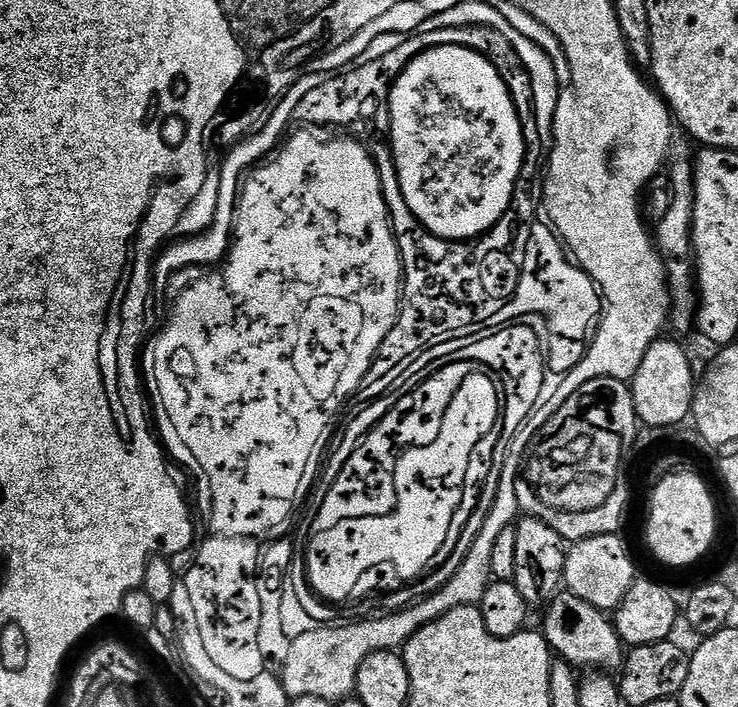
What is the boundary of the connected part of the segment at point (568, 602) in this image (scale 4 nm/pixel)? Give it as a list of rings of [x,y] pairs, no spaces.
[[[561,590],[543,612],[542,635],[559,659],[580,670],[612,670],[608,668],[619,669],[623,665],[626,645],[616,632],[615,623],[600,609],[590,606],[590,602],[582,602],[573,592]]]

